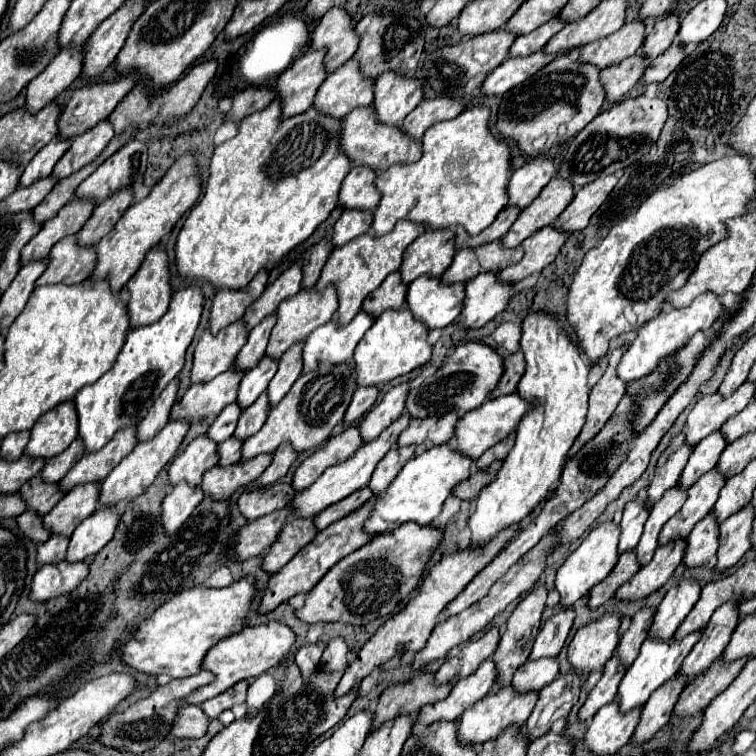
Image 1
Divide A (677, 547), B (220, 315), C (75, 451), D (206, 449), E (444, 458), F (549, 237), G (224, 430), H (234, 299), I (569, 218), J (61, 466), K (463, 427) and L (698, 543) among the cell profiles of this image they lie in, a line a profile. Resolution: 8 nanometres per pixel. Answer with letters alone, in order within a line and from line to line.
A
B H
C J
D
E
F
G
I
K
L

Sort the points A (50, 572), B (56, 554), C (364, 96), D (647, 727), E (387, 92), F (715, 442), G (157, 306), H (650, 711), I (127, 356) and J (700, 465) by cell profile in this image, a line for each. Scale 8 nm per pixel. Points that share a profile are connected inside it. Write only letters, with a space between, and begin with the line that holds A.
A
B
C
D H
E
F J
G
I

